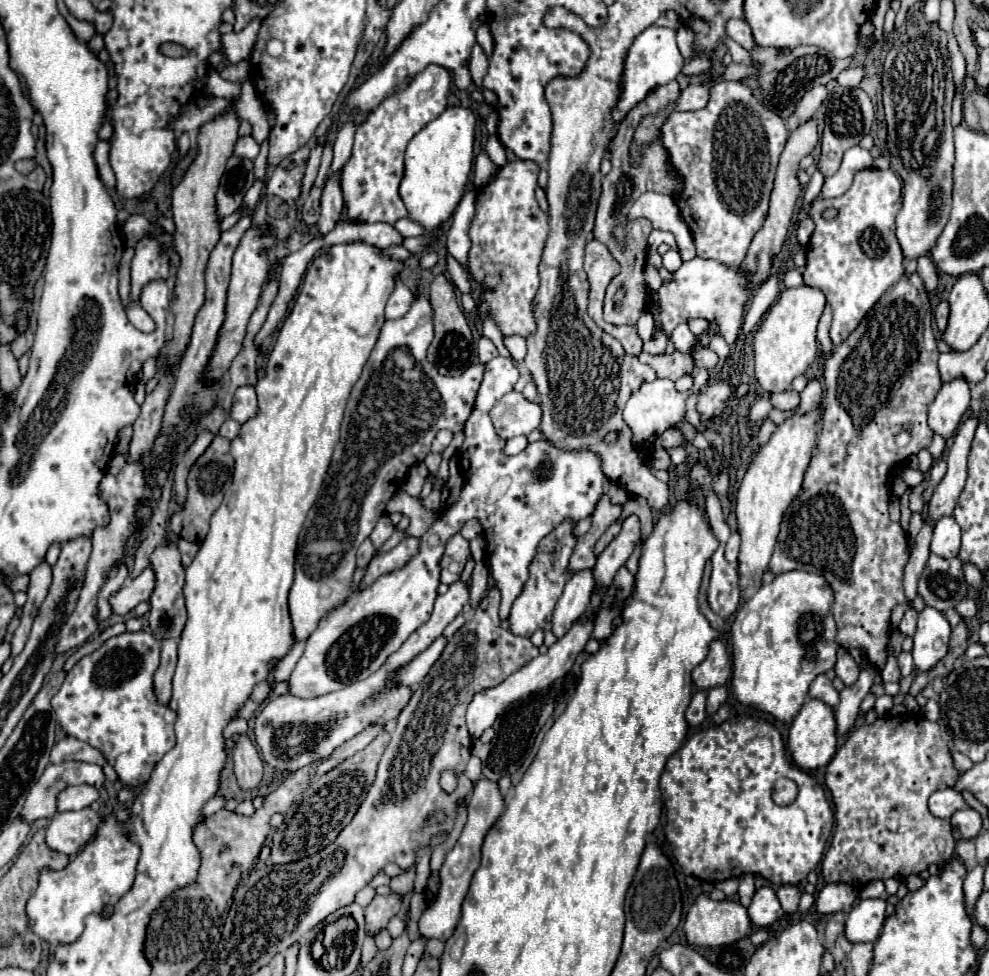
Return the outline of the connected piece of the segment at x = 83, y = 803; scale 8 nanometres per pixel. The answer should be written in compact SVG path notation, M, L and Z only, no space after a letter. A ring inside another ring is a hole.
M74 785L66 787L58 795L58 811L72 811L72 809L84 809L90 807L94 801L100 799L100 793L92 785Z

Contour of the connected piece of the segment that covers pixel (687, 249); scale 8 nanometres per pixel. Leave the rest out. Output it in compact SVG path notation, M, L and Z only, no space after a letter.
M654 191L644 193L642 207L632 209L632 221L640 217L648 219L653 229L670 231L676 237L682 261L690 261L696 257L696 245L692 245L692 233L688 233L688 225L684 225L680 209L676 209L676 201L672 201L670 195L660 195Z

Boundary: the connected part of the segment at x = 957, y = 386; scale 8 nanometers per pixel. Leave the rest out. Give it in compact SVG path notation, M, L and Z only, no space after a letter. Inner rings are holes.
M964 377L942 383L936 399L928 407L928 425L944 439L952 437L960 425L966 409L970 407L970 385Z

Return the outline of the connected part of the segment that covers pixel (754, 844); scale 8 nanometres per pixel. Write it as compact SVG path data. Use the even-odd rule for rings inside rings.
M738 715L736 719L706 727L688 737L688 741L668 759L660 789L666 807L664 831L674 847L674 857L686 875L694 875L708 883L720 883L750 873L760 875L774 885L798 885L822 861L826 841L834 826L834 813L822 785L788 761L778 727L754 715ZM778 777L788 777L798 785L798 797L792 805L780 807L772 801L772 787Z

